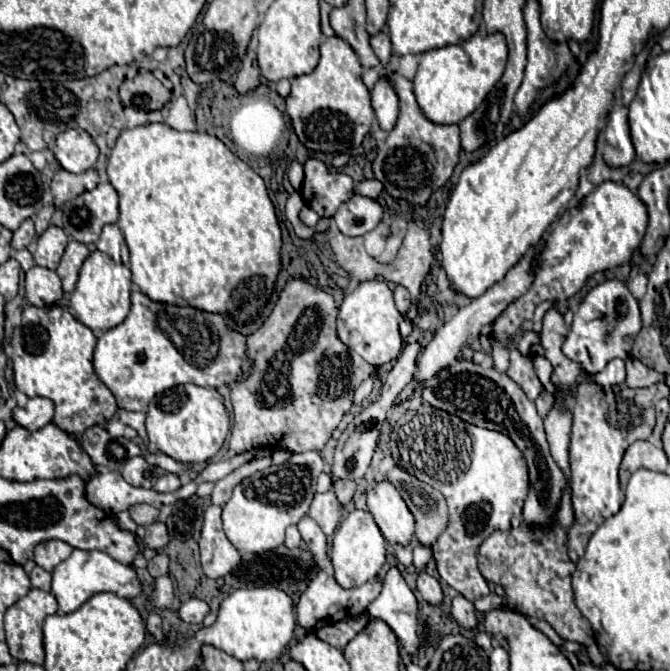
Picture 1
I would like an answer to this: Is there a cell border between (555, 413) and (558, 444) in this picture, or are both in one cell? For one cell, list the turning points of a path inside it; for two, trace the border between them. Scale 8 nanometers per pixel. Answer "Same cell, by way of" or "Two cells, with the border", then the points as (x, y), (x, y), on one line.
Same cell, by way of (558, 429)

